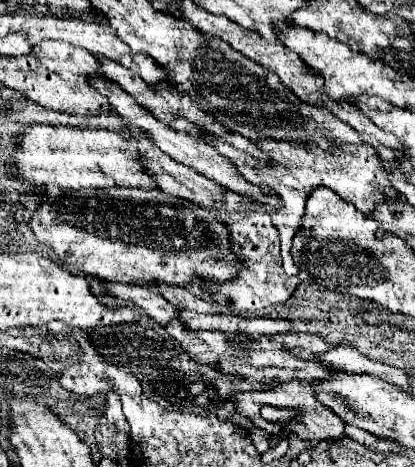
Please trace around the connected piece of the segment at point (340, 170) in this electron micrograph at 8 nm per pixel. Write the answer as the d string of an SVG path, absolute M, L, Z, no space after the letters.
M264 141L264 143L256 143L256 145L260 145L264 151L268 151L270 161L260 161L260 159L256 159L248 153L242 153L242 151L234 149L232 145L224 145L224 143L218 147L218 151L224 157L232 159L234 165L238 167L238 171L248 181L266 187L266 191L274 189L282 197L284 209L272 213L272 223L280 231L282 264L287 275L299 274L298 267L292 261L290 247L292 247L294 231L302 223L306 199L316 187L324 185L324 187L332 189L344 201L354 203L364 215L374 215L378 203L388 199L382 189L392 189L390 177L384 171L384 163L382 163L376 147L372 147L372 145L364 145L364 143L362 145L348 145L348 143L344 143L340 147L330 147L326 151L320 147L312 147L312 143L294 145L288 141Z

